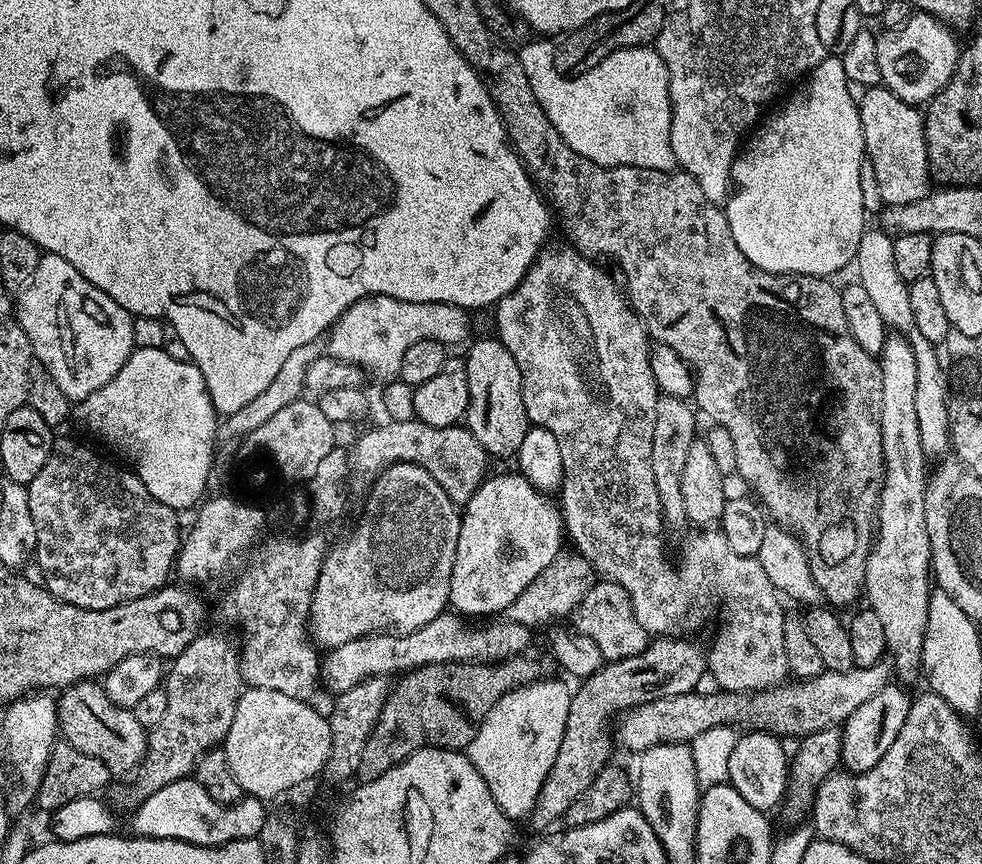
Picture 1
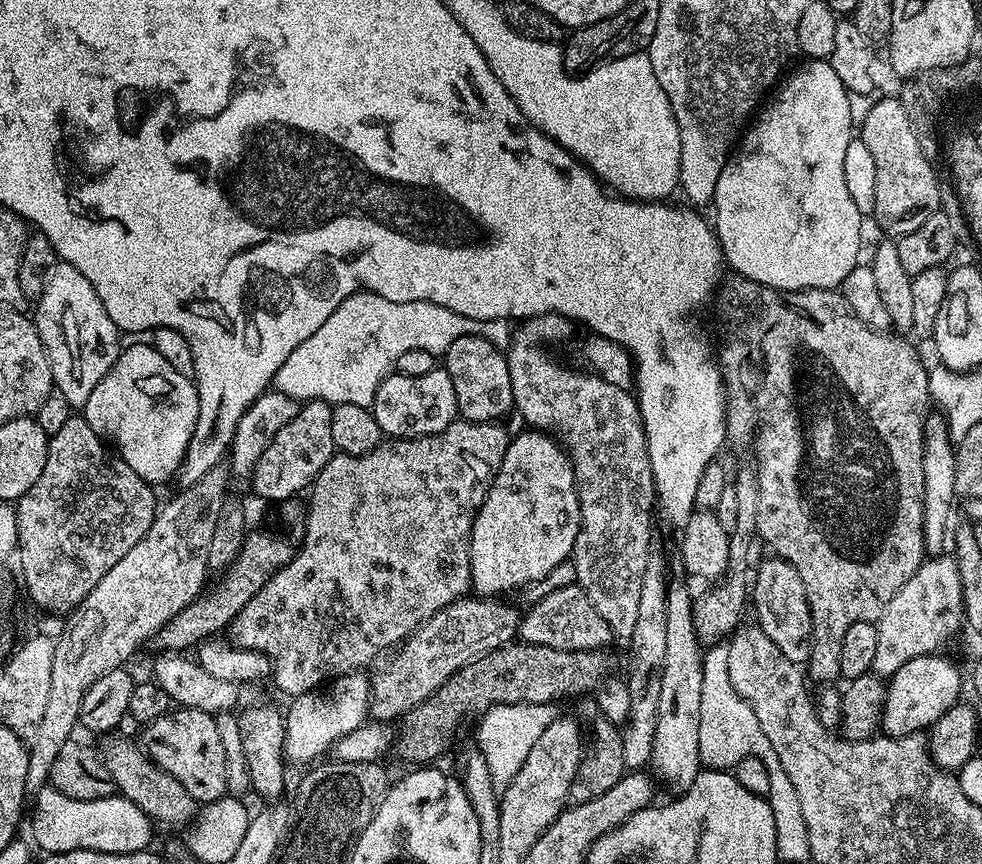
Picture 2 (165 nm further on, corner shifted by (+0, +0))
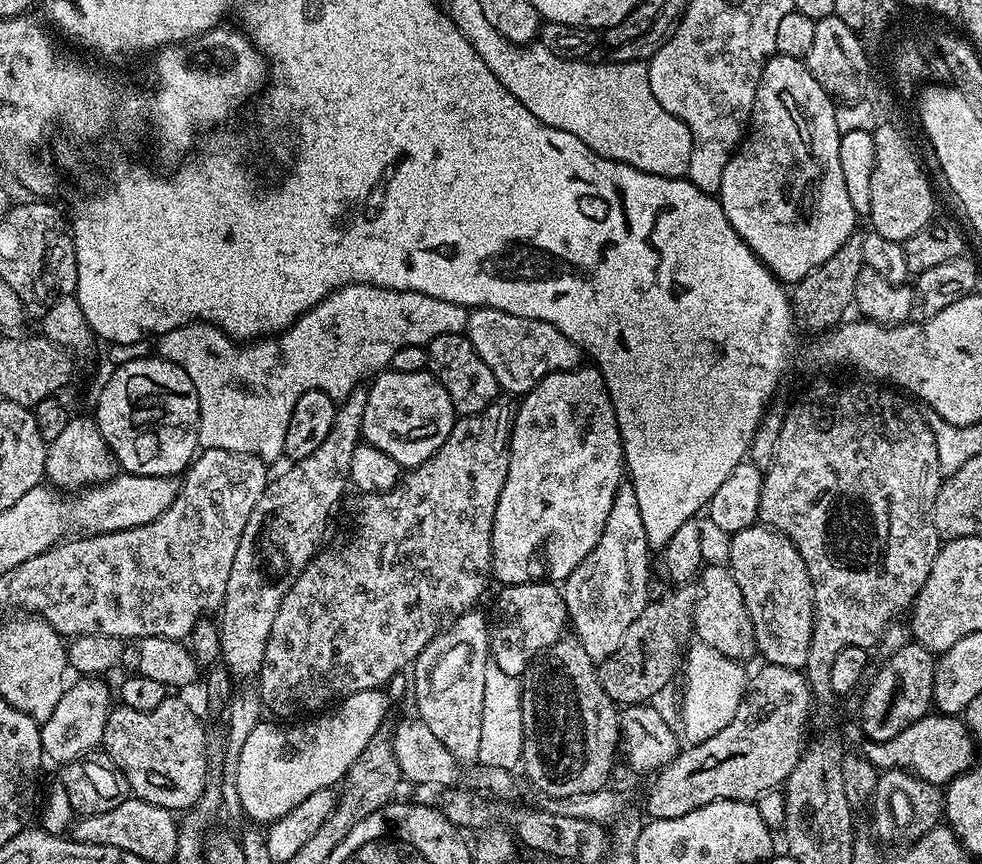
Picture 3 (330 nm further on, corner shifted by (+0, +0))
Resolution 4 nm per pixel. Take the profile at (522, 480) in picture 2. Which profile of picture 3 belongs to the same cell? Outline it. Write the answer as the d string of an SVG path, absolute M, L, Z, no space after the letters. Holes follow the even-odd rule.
M581 366L562 370L561 372L551 372L534 386L525 392L519 401L516 409L516 421L512 427L512 437L508 447L508 469L506 470L506 486L502 486L502 494L498 498L498 510L494 510L494 530L492 531L492 575L501 585L527 584L529 581L536 582L541 578L547 578L552 582L563 582L598 546L598 538L602 538L602 530L606 526L606 518L610 518L610 506L614 506L616 491L620 489L622 481L626 476L626 465L624 462L624 443L618 430L618 422L614 414L612 399L608 393L606 382L602 378L600 369L595 366Z

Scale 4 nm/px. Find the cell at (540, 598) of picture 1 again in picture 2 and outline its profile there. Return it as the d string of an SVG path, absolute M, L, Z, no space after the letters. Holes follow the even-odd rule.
M465 598L455 600L450 606L438 610L429 620L425 620L403 644L391 653L388 665L375 677L371 677L372 698L370 716L376 722L396 722L414 706L421 704L430 694L439 690L447 680L462 666L498 650L503 644L513 643L520 630L521 609L511 608L508 604L496 604L492 598Z

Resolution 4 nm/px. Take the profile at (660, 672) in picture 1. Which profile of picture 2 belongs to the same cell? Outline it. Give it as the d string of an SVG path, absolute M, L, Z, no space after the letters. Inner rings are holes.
M748 465L740 469L732 482L732 487L737 495L737 521L734 530L728 537L728 570L711 585L709 592L695 597L692 606L692 621L696 630L696 636L701 645L711 646L725 638L731 637L736 629L741 627L740 615L744 612L744 604L750 600L750 565L748 562L748 551L750 544L758 538L758 494L760 483L757 480L755 467Z

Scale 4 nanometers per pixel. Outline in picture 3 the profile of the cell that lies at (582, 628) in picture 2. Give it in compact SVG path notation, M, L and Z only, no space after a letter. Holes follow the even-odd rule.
M552 582L509 584L499 590L492 616L490 612L490 658L506 674L520 678L540 653L565 635L570 624L566 602L563 591Z

